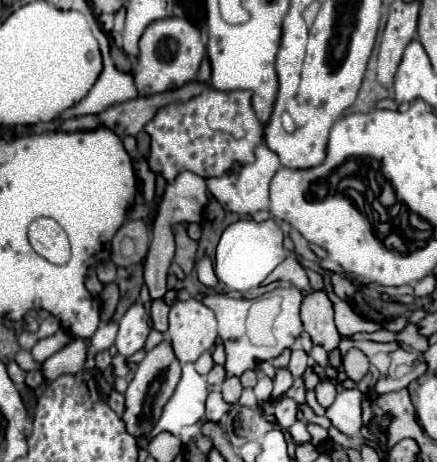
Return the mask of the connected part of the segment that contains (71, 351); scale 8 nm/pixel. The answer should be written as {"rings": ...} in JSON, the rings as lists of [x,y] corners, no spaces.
{"rings":[[[73,338],[67,346],[55,352],[51,358],[43,362],[43,376],[47,380],[55,380],[61,374],[77,374],[83,370],[87,356],[87,342],[81,338]]]}

